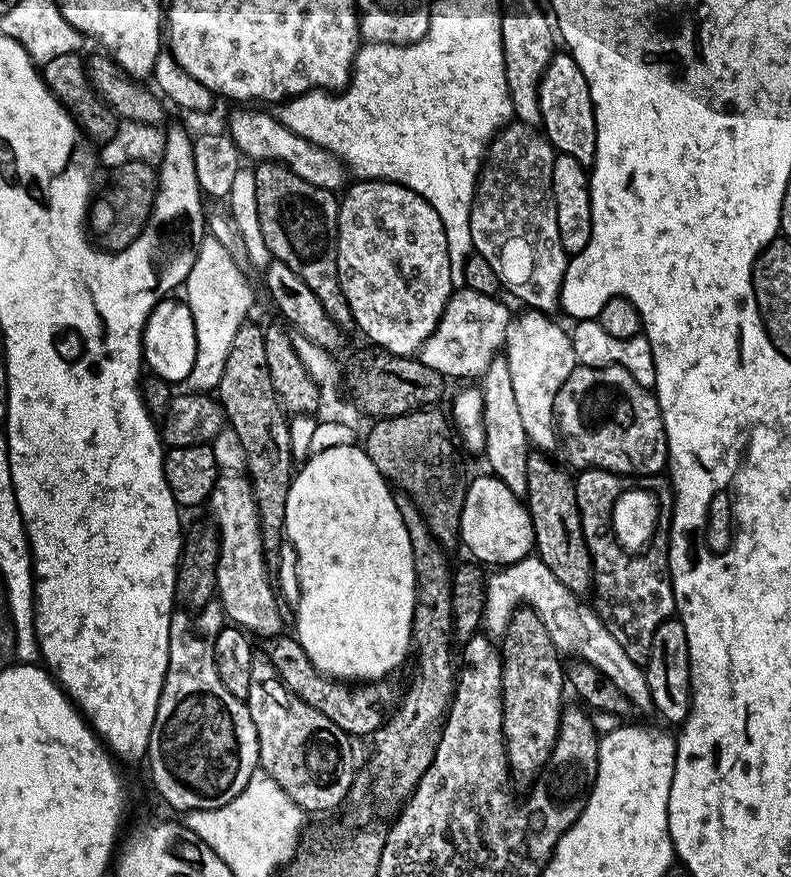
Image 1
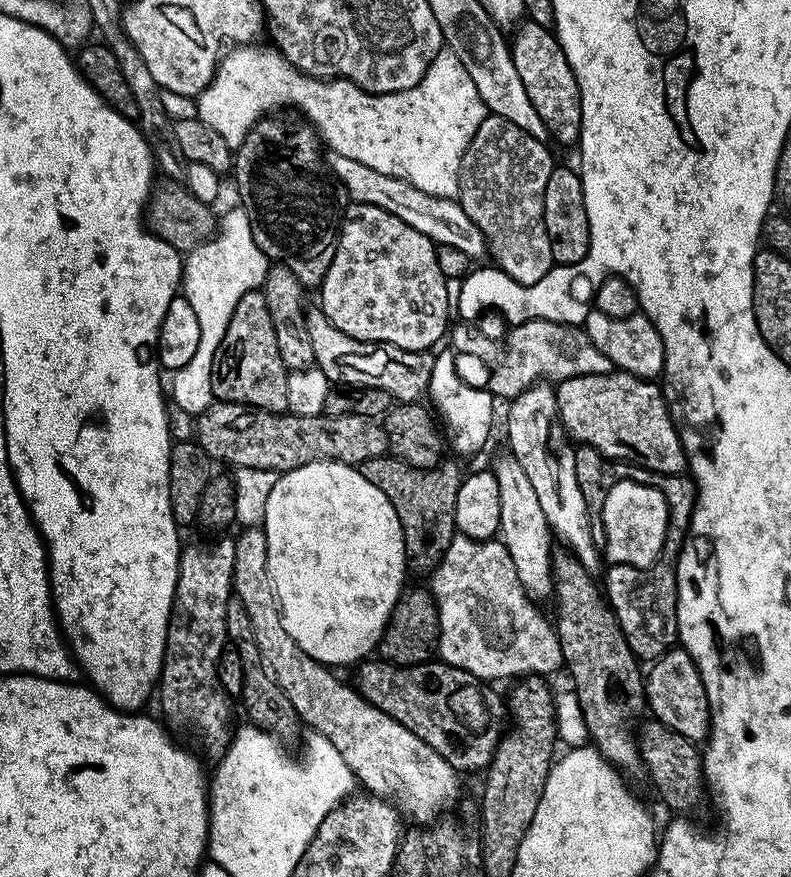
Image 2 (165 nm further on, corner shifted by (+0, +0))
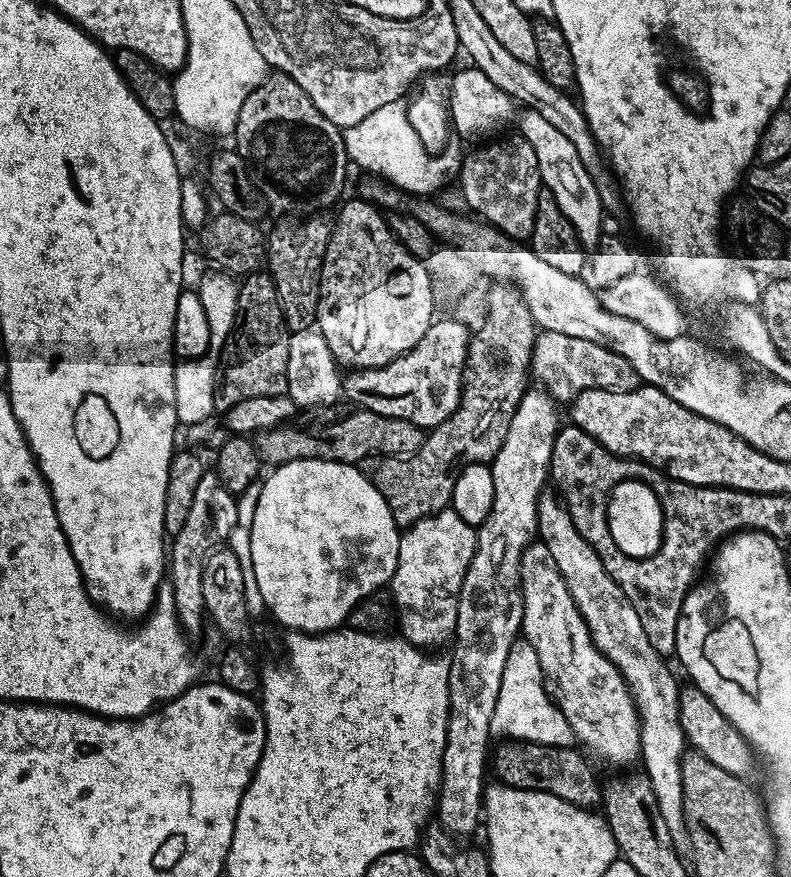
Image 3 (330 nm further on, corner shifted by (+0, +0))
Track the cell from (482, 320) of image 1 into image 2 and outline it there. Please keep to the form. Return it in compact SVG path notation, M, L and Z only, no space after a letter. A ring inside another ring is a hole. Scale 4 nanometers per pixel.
M527 320L513 327L510 346L502 353L499 343L477 330L477 327L460 322L451 329L448 340L456 353L473 354L491 367L487 389L497 399L511 400L525 389L541 380L559 382L586 374L602 374L613 371L609 358L590 341L583 327L550 322L549 320Z

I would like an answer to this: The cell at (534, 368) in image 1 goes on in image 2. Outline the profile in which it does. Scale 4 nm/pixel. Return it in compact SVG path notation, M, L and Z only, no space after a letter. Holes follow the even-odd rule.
M537 382L512 398L507 406L507 451L518 462L518 466L526 470L526 478L530 478L530 483L534 485L538 502L542 505L542 514L546 514L546 522L552 527L553 537L559 543L561 540L564 543L561 545L577 556L584 568L596 570L602 564L602 556L590 530L586 498L582 498L582 490L578 490L574 474L574 455L552 456L548 449L548 443L552 440L552 423L555 425L558 420L555 387L548 382Z

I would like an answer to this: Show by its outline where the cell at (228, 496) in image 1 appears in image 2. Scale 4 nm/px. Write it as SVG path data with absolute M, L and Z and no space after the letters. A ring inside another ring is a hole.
M248 526L243 529L241 536L235 537L236 557L234 558L234 574L232 575L232 590L235 599L246 606L246 614L250 614L250 626L254 626L254 638L258 642L258 654L266 674L274 678L274 682L290 698L290 706L294 706L297 717L304 720L312 727L311 731L317 736L325 736L327 740L342 754L346 766L350 766L353 776L361 785L365 784L367 791L374 796L380 796L387 800L397 812L408 816L420 826L432 826L441 819L440 816L447 808L452 808L456 804L456 799L460 796L460 780L456 769L450 766L438 750L426 746L418 734L406 730L406 726L399 724L394 718L390 718L382 710L378 710L374 705L368 703L355 687L343 684L335 676L333 669L327 664L320 664L290 634L286 634L286 626L282 626L282 614L274 594L272 579L268 573L268 563L266 562L266 534L263 527Z

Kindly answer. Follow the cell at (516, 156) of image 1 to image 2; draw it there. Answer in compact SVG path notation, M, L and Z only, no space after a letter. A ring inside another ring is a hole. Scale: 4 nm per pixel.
M489 114L470 138L460 163L458 202L466 210L466 218L482 230L487 251L496 259L495 267L518 284L538 282L554 267L544 221L546 182L554 167L548 146L522 126Z

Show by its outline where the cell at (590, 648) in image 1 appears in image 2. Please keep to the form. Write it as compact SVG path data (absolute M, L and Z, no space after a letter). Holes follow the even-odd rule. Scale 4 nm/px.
M459 534L453 536L446 554L442 554L438 566L432 569L430 579L440 627L434 648L444 663L458 666L485 682L511 681L531 674L547 677L548 672L556 672L559 668L561 671L560 640L556 637L553 621L540 613L541 605L522 586L518 570L514 568L514 558L510 558L510 550L506 550L499 538L475 540Z

